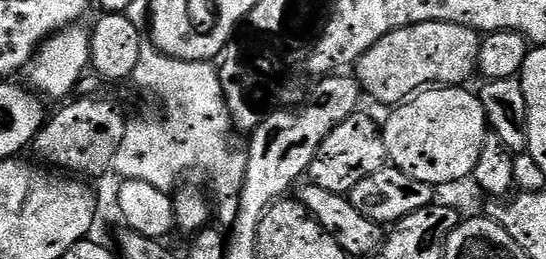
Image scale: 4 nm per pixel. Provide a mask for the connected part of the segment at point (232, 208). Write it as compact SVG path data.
M146 41L142 45L142 57L138 61L138 66L134 68L131 82L137 83L146 94L153 95L164 106L164 111L168 115L148 115L145 119L133 118L129 122L124 134L124 143L112 162L115 174L120 174L121 180L146 181L148 185L154 185L154 189L172 193L177 190L181 182L179 179L187 171L196 171L201 167L205 177L212 182L211 194L216 194L220 198L218 219L220 215L224 225L230 225L240 212L240 200L248 168L248 152L241 144L240 147L236 144L237 136L232 126L232 114L224 96L219 70L211 62L177 59L176 56L161 51L155 43Z

